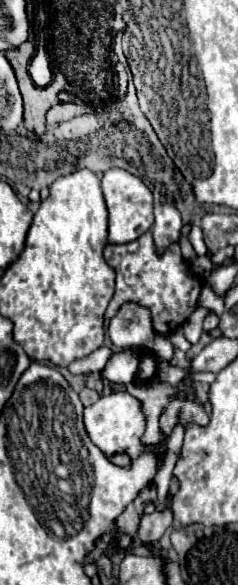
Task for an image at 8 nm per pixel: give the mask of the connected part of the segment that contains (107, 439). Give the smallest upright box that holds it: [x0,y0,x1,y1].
[83,391,149,459]

